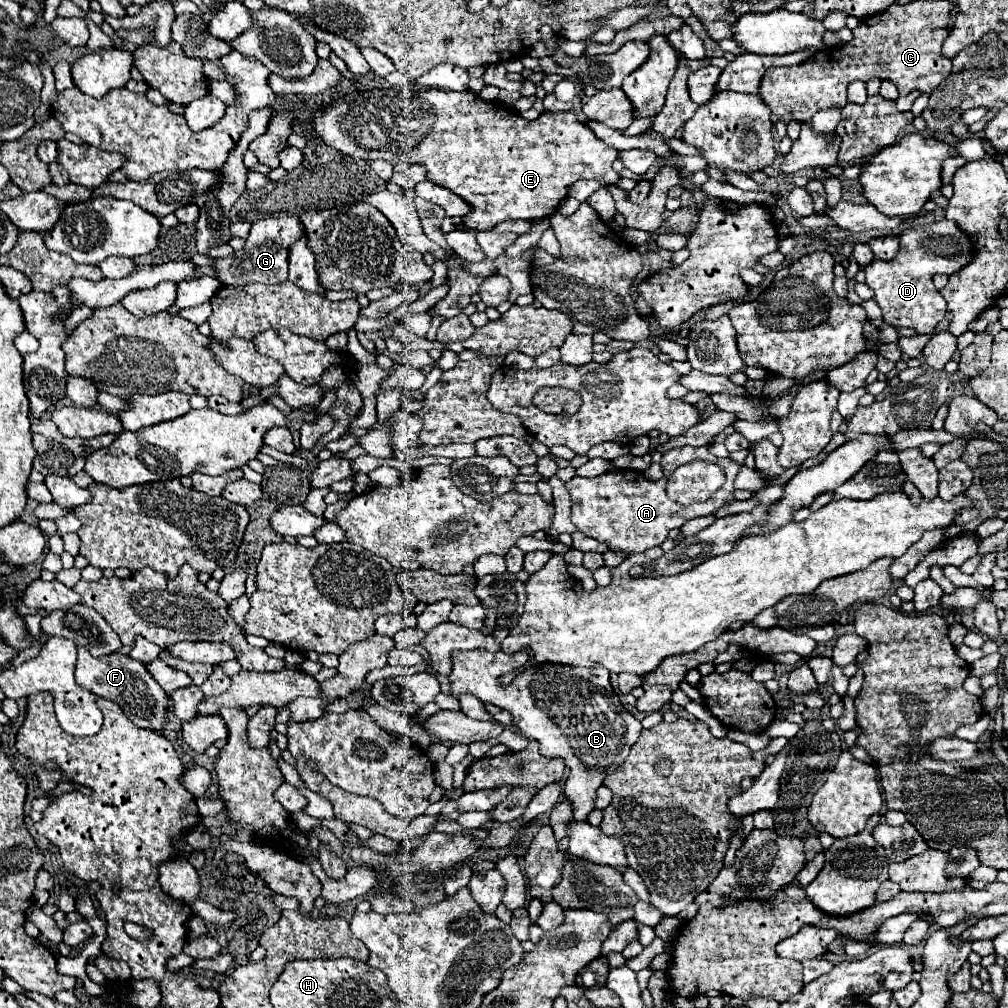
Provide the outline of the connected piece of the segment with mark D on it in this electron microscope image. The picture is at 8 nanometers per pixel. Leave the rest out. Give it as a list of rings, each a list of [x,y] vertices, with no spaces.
[[[940,220],[926,226],[914,226],[900,234],[898,254],[884,262],[874,260],[864,268],[866,284],[874,290],[874,300],[882,308],[884,322],[890,326],[908,326],[918,334],[930,334],[936,324],[944,318],[944,296],[936,290],[932,278],[936,274],[954,274],[970,264],[974,254],[974,244],[970,236],[954,222]]]

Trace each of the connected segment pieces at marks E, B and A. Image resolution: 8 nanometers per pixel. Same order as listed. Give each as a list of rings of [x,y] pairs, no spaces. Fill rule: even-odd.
[[[354,90],[316,110],[312,126],[324,144],[356,160],[386,160],[392,164],[408,162],[426,168],[426,178],[464,198],[472,210],[462,218],[470,230],[492,230],[504,220],[542,220],[552,216],[568,188],[576,180],[604,180],[614,184],[620,176],[612,164],[618,150],[606,146],[584,126],[572,110],[550,114],[536,120],[524,120],[520,114],[506,110],[500,102],[486,102],[474,92],[450,90]]]
[[[456,650],[450,658],[450,696],[460,698],[462,694],[472,694],[486,704],[508,710],[514,716],[514,726],[518,726],[524,736],[540,742],[540,752],[544,756],[564,758],[572,772],[564,784],[566,798],[572,802],[574,818],[578,822],[586,821],[588,812],[594,810],[598,786],[602,786],[604,778],[626,760],[630,746],[638,740],[642,730],[642,724],[620,704],[618,694],[610,686],[606,668],[564,668],[560,664],[542,664],[540,668],[528,668],[512,686],[502,688],[498,676],[522,668],[528,662],[528,654]]]
[[[682,446],[682,448],[672,448],[662,454],[660,466],[664,468],[664,478],[660,482],[650,482],[640,472],[634,470],[610,470],[604,472],[596,478],[580,478],[574,476],[570,482],[566,482],[566,488],[572,496],[572,522],[578,526],[580,532],[584,532],[590,538],[596,538],[598,542],[606,542],[610,550],[622,552],[622,554],[638,554],[644,552],[652,546],[660,546],[664,538],[670,534],[670,530],[680,528],[692,518],[698,516],[710,516],[716,514],[718,508],[722,508],[726,502],[734,500],[734,476],[740,470],[740,464],[736,464],[732,458],[716,458],[708,452],[706,446],[694,448],[694,446]],[[694,460],[704,460],[718,464],[724,474],[726,482],[722,488],[718,488],[706,502],[700,504],[688,504],[682,506],[674,500],[666,500],[666,480],[674,472],[674,468],[694,462]]]

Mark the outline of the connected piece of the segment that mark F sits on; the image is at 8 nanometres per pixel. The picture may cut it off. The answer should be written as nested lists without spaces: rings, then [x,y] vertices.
[[[78,648],[76,680],[78,684],[90,688],[96,696],[116,702],[136,726],[156,730],[156,732],[164,728],[166,706],[170,704],[170,698],[168,694],[162,692],[156,680],[146,672],[146,666],[138,664],[138,660],[130,660],[128,656],[122,656],[118,652],[102,656],[102,658],[94,658],[86,648]]]

